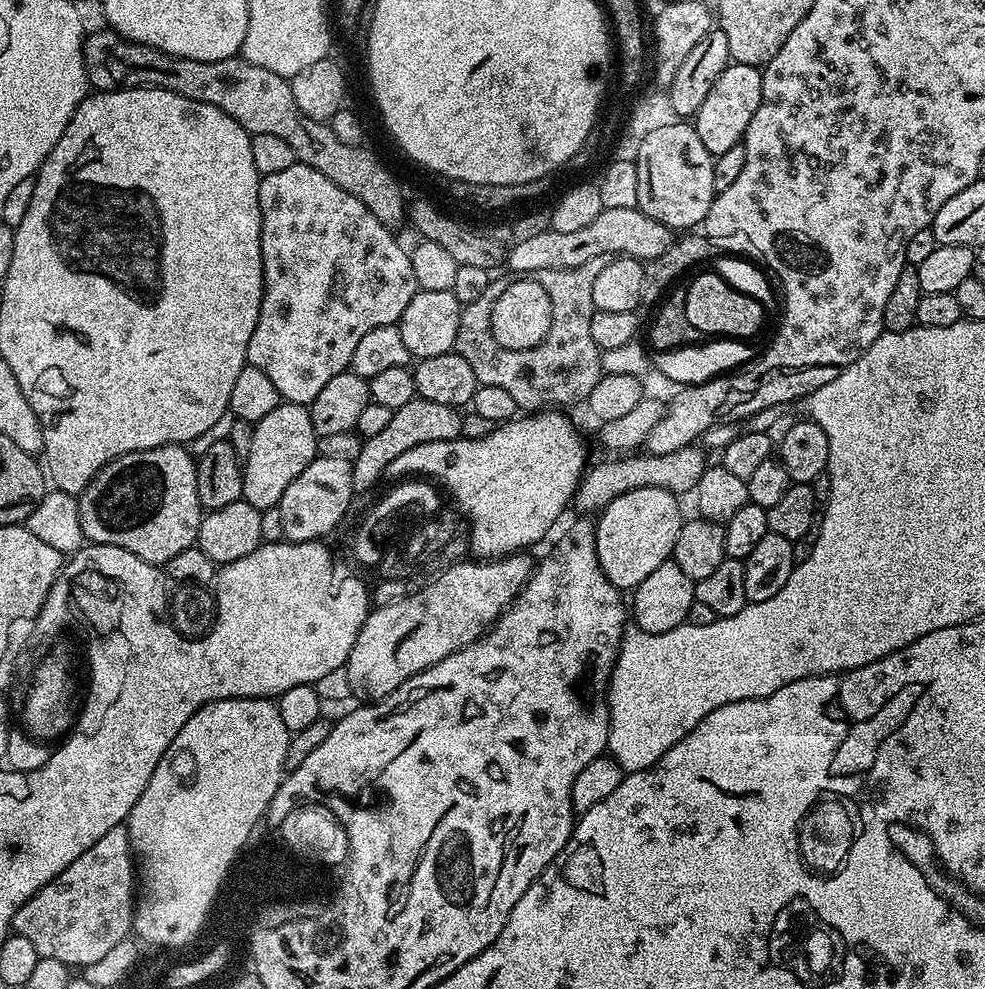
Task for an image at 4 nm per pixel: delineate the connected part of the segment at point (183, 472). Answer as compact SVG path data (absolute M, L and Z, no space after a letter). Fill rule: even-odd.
M179 444L122 454L96 472L78 503L85 541L125 548L154 566L166 566L174 554L195 545L200 529L196 460Z

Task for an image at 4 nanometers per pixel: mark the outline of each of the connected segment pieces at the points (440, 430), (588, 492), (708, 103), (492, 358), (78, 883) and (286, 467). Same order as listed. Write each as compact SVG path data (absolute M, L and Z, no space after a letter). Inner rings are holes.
M419 398L406 402L406 406L395 409L390 423L378 434L364 440L358 458L352 461L352 491L368 492L380 479L385 479L390 462L413 446L422 446L422 442L446 442L461 439L462 412L461 409L441 406L438 402L426 402Z
M689 446L682 450L673 450L671 454L654 454L647 450L639 454L628 454L620 458L608 458L601 464L587 469L580 477L580 484L576 488L574 508L580 514L599 514L614 498L618 498L626 489L630 488L657 488L667 492L683 494L691 493L698 486L698 478L702 478L706 467L704 461L705 449L700 446ZM640 455L641 456L636 456Z
M729 63L722 74L710 86L710 94L698 106L694 117L694 127L698 138L702 138L702 146L714 158L726 154L730 146L741 143L746 134L746 126L750 126L750 118L754 118L758 106L762 102L763 71L755 64Z
M595 256L582 266L566 270L538 270L534 278L550 296L553 321L549 333L532 349L508 350L494 340L491 332L491 308L497 295L505 288L505 281L493 279L490 287L474 302L463 305L458 322L458 338L455 351L466 358L474 370L477 385L499 386L514 398L517 409L531 414L541 410L556 410L560 404L576 404L587 401L602 375L600 347L590 334L590 318L594 306L594 278L608 265L609 257Z
M119 824L20 907L14 914L12 932L29 940L40 957L58 958L58 962L83 970L90 962L100 961L118 942L129 939L133 907L132 843L127 827Z
M281 402L266 418L254 425L254 439L250 441L250 454L243 457L242 498L250 502L250 506L274 508L279 505L282 494L286 494L286 486L310 466L312 459L318 454L318 439L314 426L310 422L308 408L302 404Z

